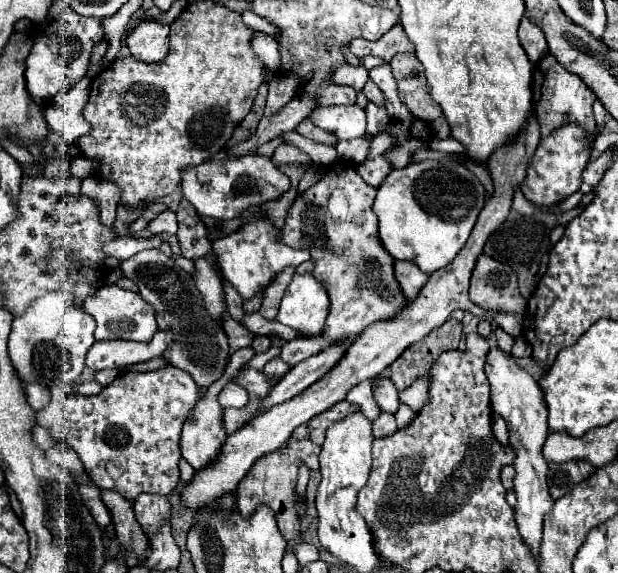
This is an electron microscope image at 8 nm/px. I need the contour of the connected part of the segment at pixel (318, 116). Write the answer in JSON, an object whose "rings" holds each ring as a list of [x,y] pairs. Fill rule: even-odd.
{"rings":[[[321,106],[309,114],[309,120],[321,130],[333,132],[339,140],[365,136],[365,110],[353,106]]]}

